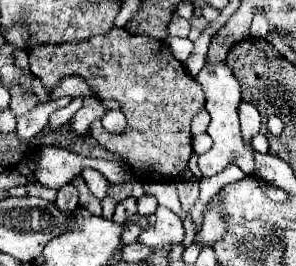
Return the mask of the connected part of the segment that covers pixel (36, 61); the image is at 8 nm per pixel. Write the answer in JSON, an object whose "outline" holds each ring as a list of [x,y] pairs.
{"outline":[[[112,28],[108,34],[94,36],[90,40],[84,40],[82,44],[46,44],[30,50],[30,70],[42,80],[46,88],[58,86],[58,82],[66,76],[84,76],[96,98],[118,100],[128,120],[126,130],[122,134],[110,134],[102,128],[100,120],[96,120],[90,126],[90,134],[102,148],[122,154],[134,168],[134,173],[143,181],[175,180],[188,168],[188,160],[192,156],[190,120],[202,110],[206,98],[202,86],[186,74],[182,62],[178,62],[172,56],[170,48],[166,48],[166,42],[160,42],[150,36],[134,36],[124,28]]]}

